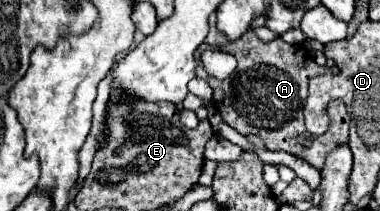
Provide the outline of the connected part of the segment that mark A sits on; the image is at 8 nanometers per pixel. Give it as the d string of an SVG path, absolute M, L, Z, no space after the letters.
M248 30L240 40L228 42L224 46L218 46L220 52L228 52L236 56L238 66L236 72L226 80L216 80L206 74L200 54L208 50L208 44L200 44L196 50L196 78L202 78L210 84L214 90L214 106L220 112L222 120L232 126L242 136L258 136L268 150L284 150L288 154L294 154L308 162L314 168L322 168L326 154L338 146L348 142L348 112L344 102L340 100L330 101L327 112L330 117L328 130L322 136L312 136L304 126L304 102L308 92L308 78L336 72L336 68L318 66L314 58L308 54L304 46L292 46L284 42L282 38L274 38L272 42L262 42L254 30Z

